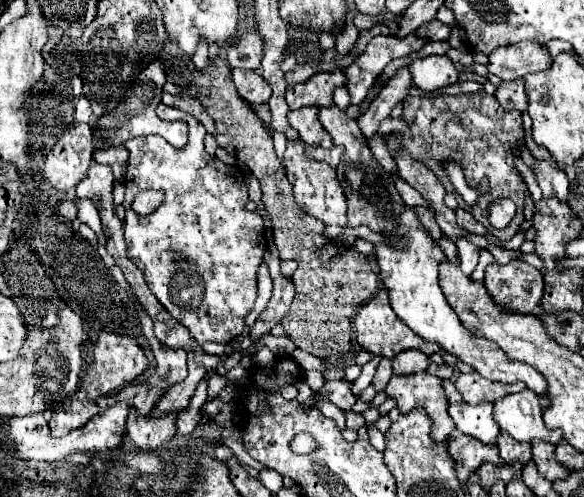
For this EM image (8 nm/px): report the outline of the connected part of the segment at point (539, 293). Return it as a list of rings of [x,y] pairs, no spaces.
[[[511,260],[507,266],[503,266],[503,264],[487,266],[485,286],[499,306],[503,306],[507,310],[525,312],[525,314],[539,310],[539,302],[543,298],[543,274],[537,268],[533,268],[521,260]]]

